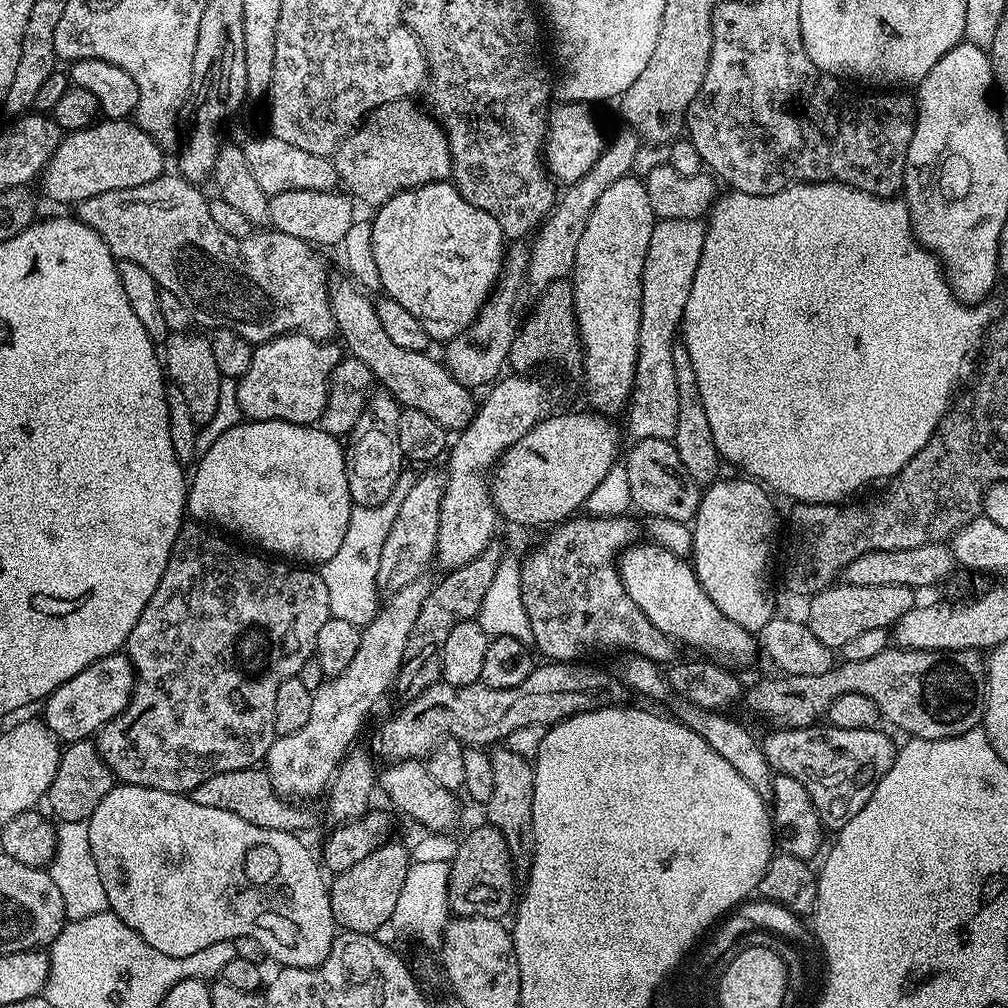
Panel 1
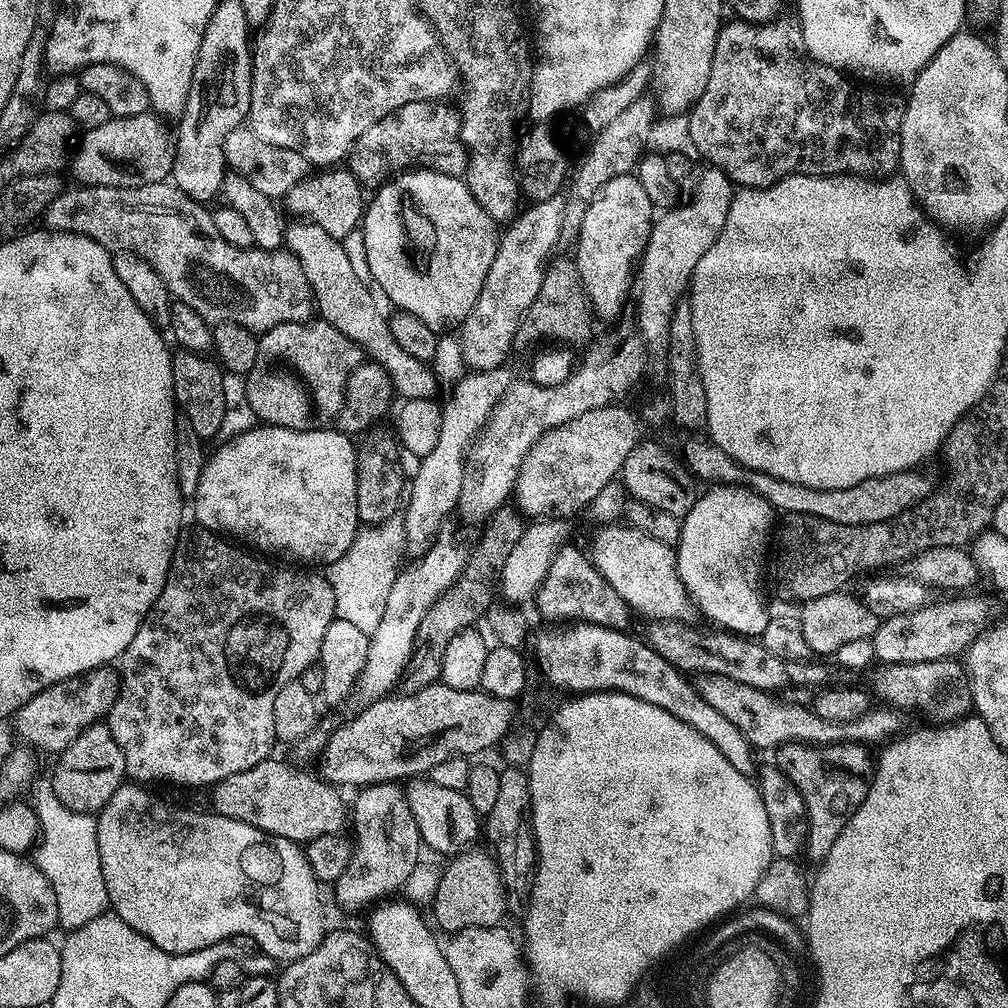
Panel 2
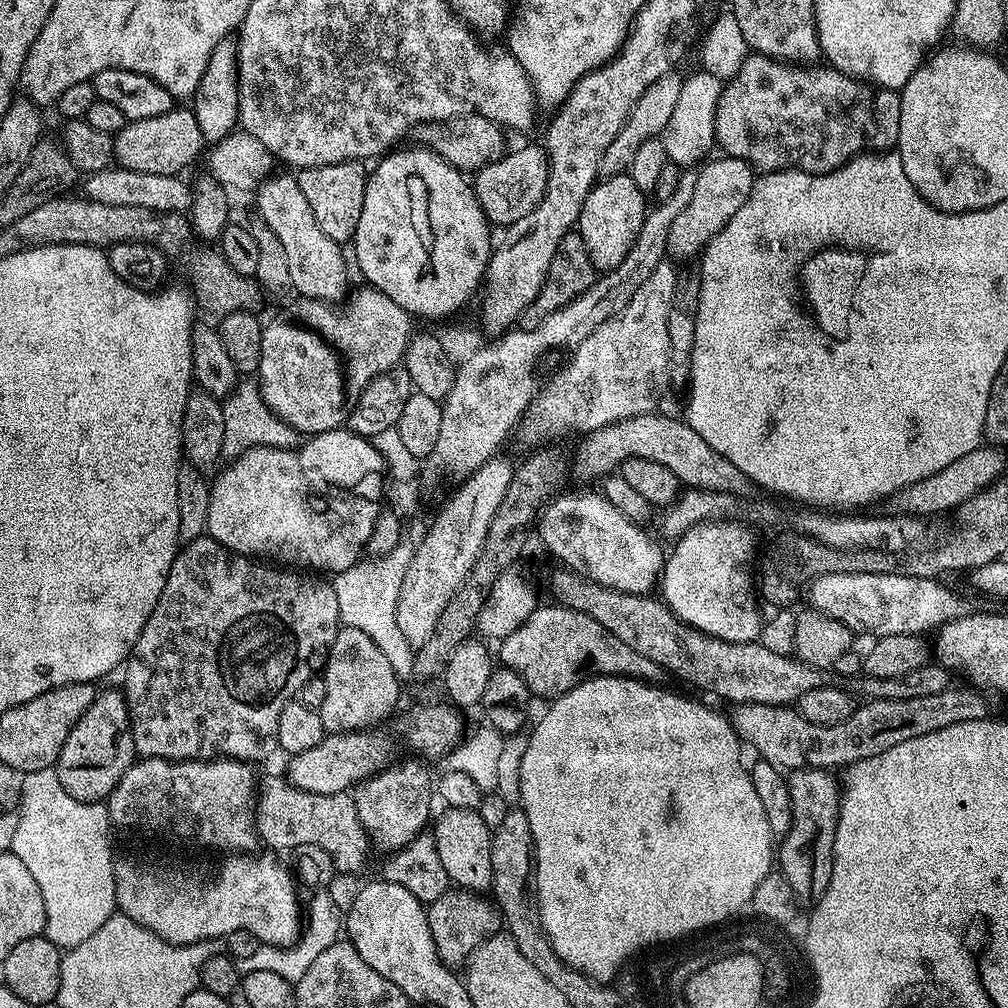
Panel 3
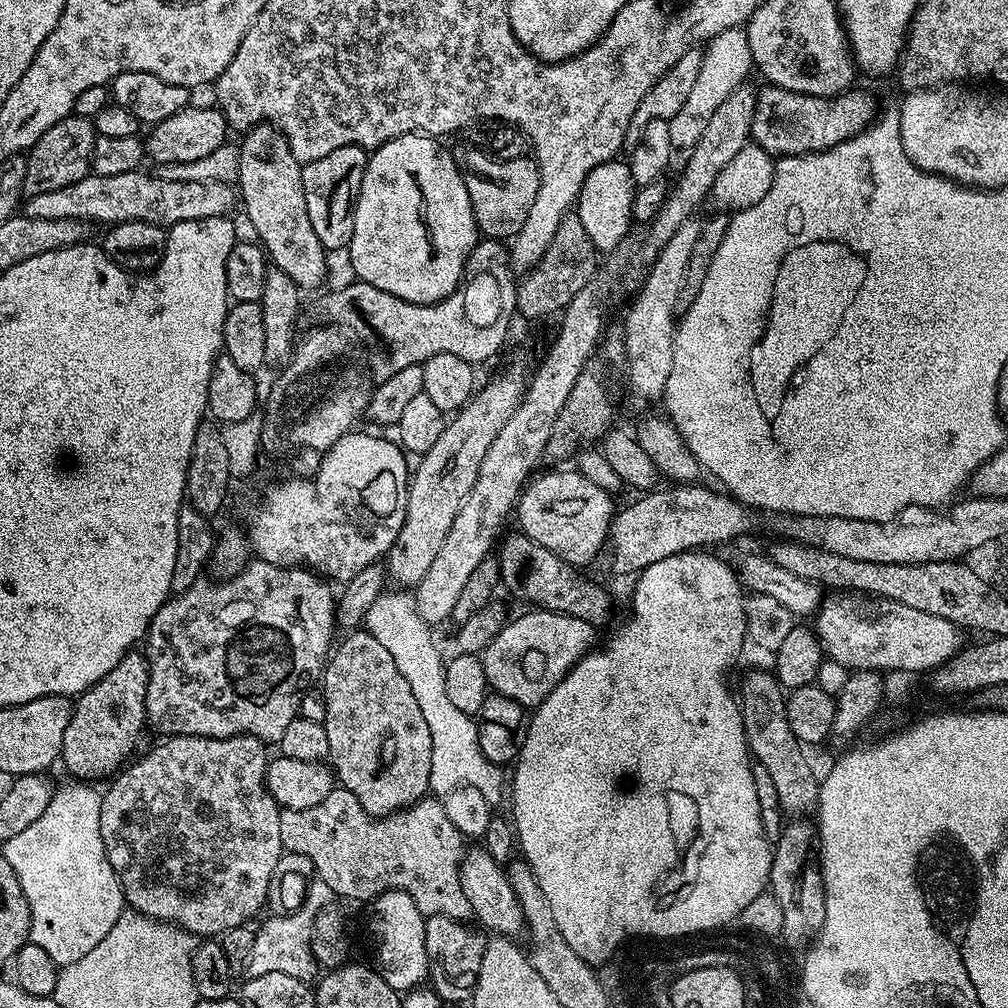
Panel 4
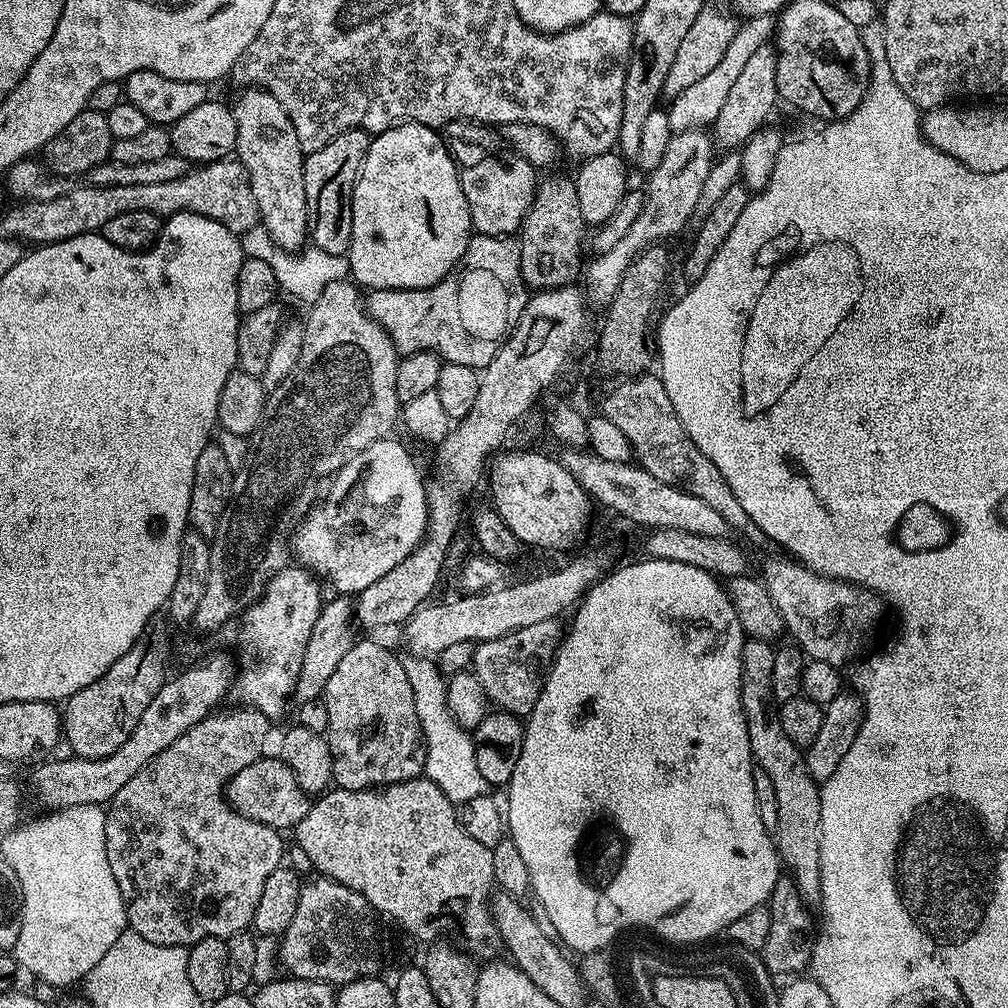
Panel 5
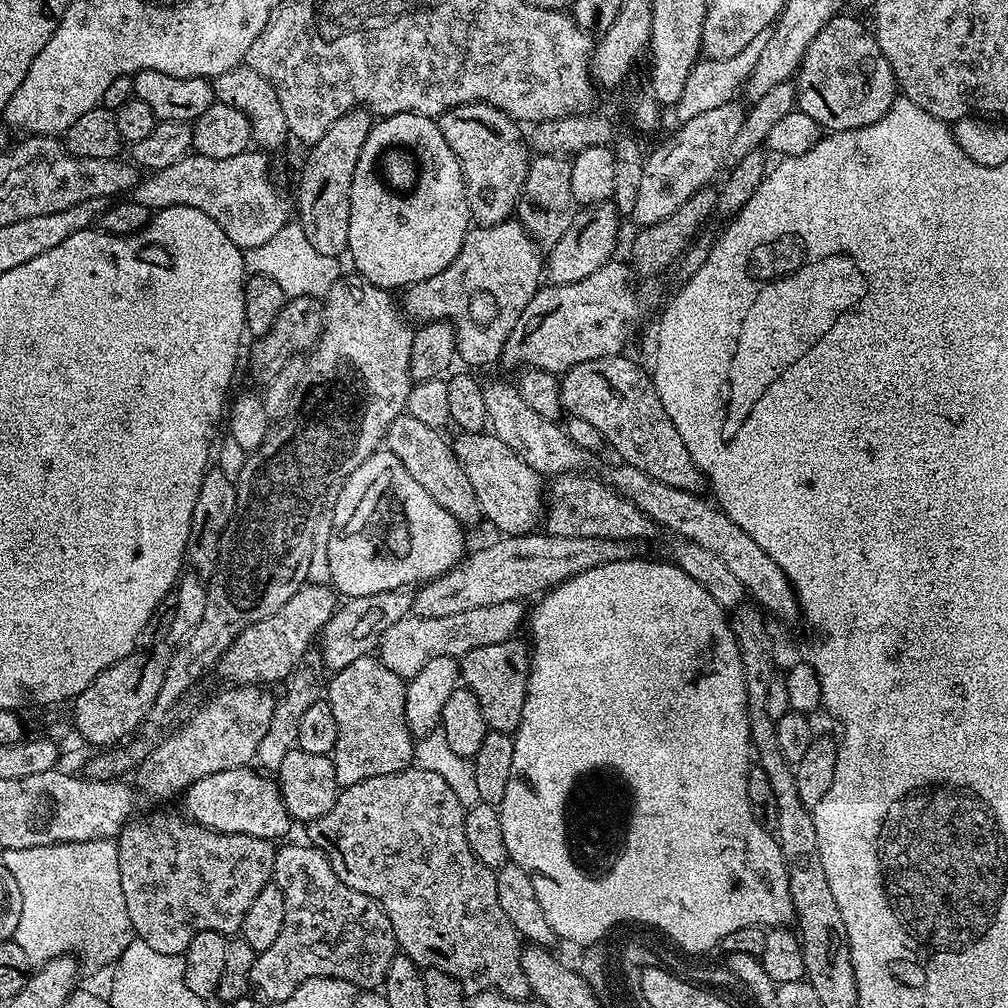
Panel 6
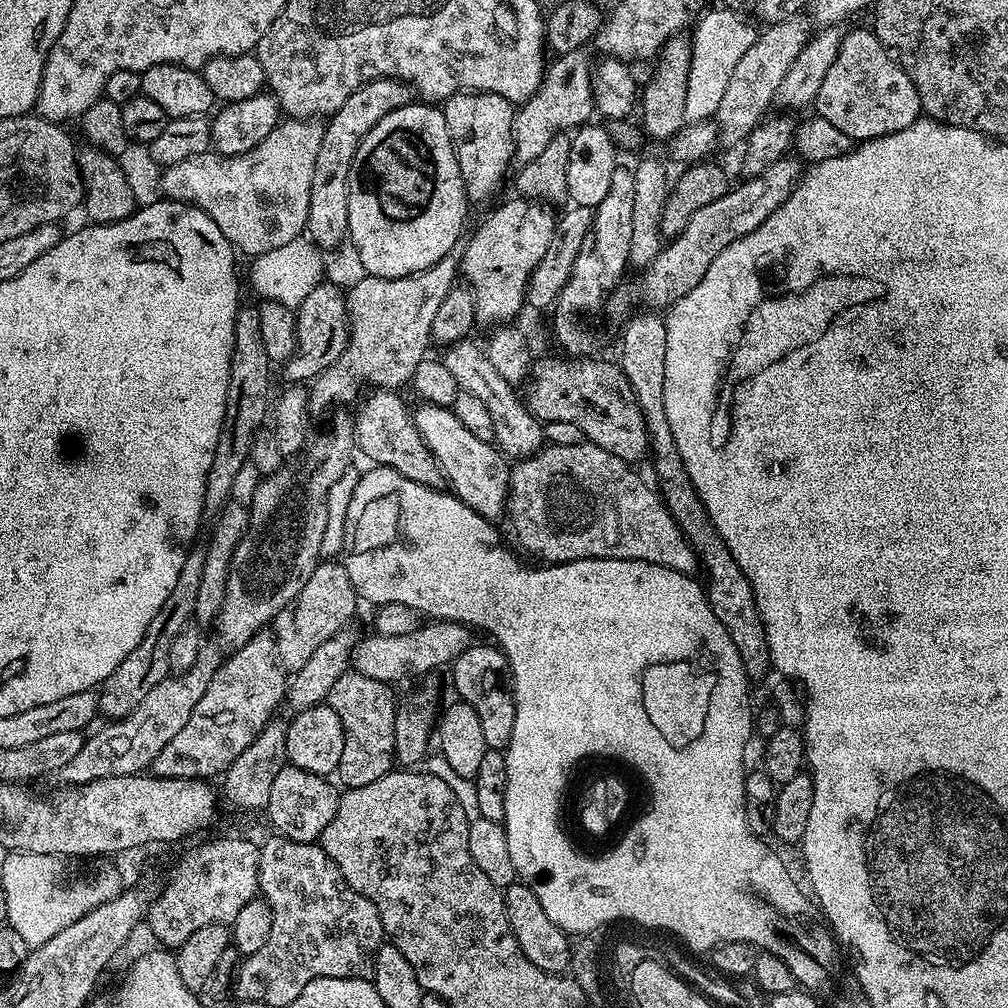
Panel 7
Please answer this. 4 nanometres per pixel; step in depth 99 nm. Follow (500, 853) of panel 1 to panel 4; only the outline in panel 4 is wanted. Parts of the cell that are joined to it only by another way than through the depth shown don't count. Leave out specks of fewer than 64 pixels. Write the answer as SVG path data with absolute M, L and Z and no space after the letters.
M430 916L425 922L425 946L429 958L427 979L448 1006L460 1004L463 1000L464 1003L471 1001L478 970L482 970L482 954L486 954L489 937L479 927L472 926L471 923L445 916Z

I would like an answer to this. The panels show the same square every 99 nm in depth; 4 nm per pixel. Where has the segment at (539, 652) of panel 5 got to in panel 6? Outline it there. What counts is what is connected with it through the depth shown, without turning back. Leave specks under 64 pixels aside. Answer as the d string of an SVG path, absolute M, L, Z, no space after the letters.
M520 638L506 642L494 642L494 646L478 646L478 650L470 650L460 660L460 675L463 687L468 688L478 698L478 706L482 706L482 718L486 718L489 729L494 732L515 733L522 722L522 710L528 697L528 675L532 669L532 654L527 643Z

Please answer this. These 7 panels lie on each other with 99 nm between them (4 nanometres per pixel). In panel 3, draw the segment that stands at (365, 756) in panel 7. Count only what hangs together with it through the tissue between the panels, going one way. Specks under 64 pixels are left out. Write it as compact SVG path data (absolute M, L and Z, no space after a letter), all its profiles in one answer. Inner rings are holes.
M341 627L328 651L328 660L324 663L322 675L326 682L326 698L322 698L322 706L318 711L325 733L375 729L400 704L401 677L394 666L390 666L386 654L382 654L382 650L378 650L377 644L366 634L362 634L362 630ZM419 759L404 760L400 765L383 768L377 776L371 776L369 780L364 780L357 784L351 793L352 801L356 804L358 818L362 826L368 831L371 843L376 844L384 851L384 854L399 852L405 848L415 836L421 835L428 824L428 815L432 812L432 796L434 800L434 776L428 773L429 765Z

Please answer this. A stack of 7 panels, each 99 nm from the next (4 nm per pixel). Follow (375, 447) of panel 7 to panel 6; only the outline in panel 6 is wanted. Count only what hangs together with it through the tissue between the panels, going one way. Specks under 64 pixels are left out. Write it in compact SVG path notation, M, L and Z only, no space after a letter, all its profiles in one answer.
M405 414L390 422L384 444L387 451L392 452L402 466L406 466L406 474L410 474L410 478L414 478L414 482L418 482L418 486L422 486L422 490L426 490L426 494L430 494L430 498L434 498L434 502L446 510L446 514L454 514L461 526L481 523L474 486L470 486L470 478L466 478L466 470L456 456L455 447L444 435L441 429L426 426L418 422L418 418Z

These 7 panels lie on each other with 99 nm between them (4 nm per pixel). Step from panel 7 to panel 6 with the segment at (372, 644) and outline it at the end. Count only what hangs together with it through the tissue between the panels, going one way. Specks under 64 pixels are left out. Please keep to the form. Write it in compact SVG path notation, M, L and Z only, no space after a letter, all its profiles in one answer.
M519 600L498 602L494 606L478 606L470 610L462 610L462 614L449 614L446 618L418 618L406 615L386 634L382 634L378 659L394 674L411 678L422 670L426 662L441 656L462 658L470 650L478 650L478 646L494 646L494 642L506 642L517 635L520 623L525 623L526 608Z

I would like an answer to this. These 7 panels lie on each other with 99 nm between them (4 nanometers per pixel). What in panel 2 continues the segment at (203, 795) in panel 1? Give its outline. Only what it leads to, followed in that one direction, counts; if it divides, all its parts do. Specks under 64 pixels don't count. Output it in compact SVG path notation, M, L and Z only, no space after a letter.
M276 759L263 760L258 762L258 766L250 766L250 770L242 770L238 774L230 774L230 778L219 780L214 785L215 811L278 838L297 842L343 833L344 820L346 824L350 812L346 800L344 804L343 798L339 796L341 793L319 775L311 776L284 760Z

